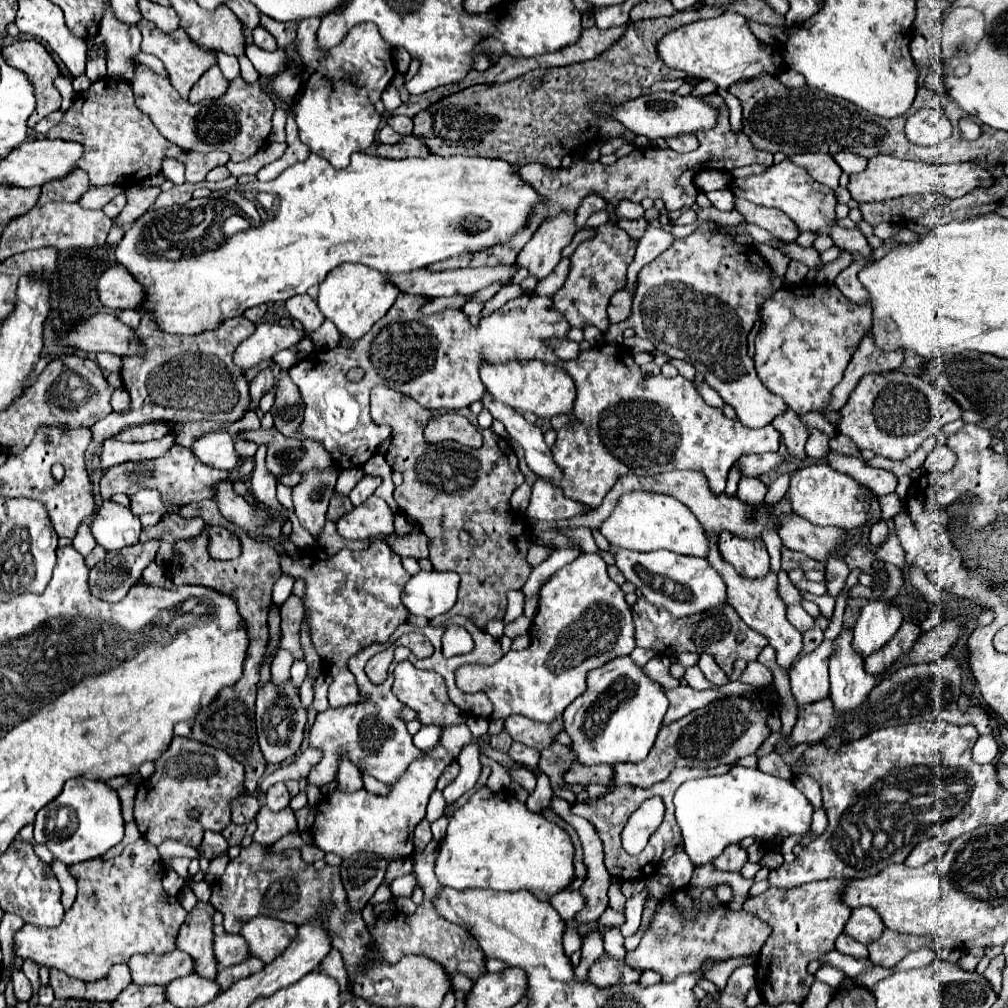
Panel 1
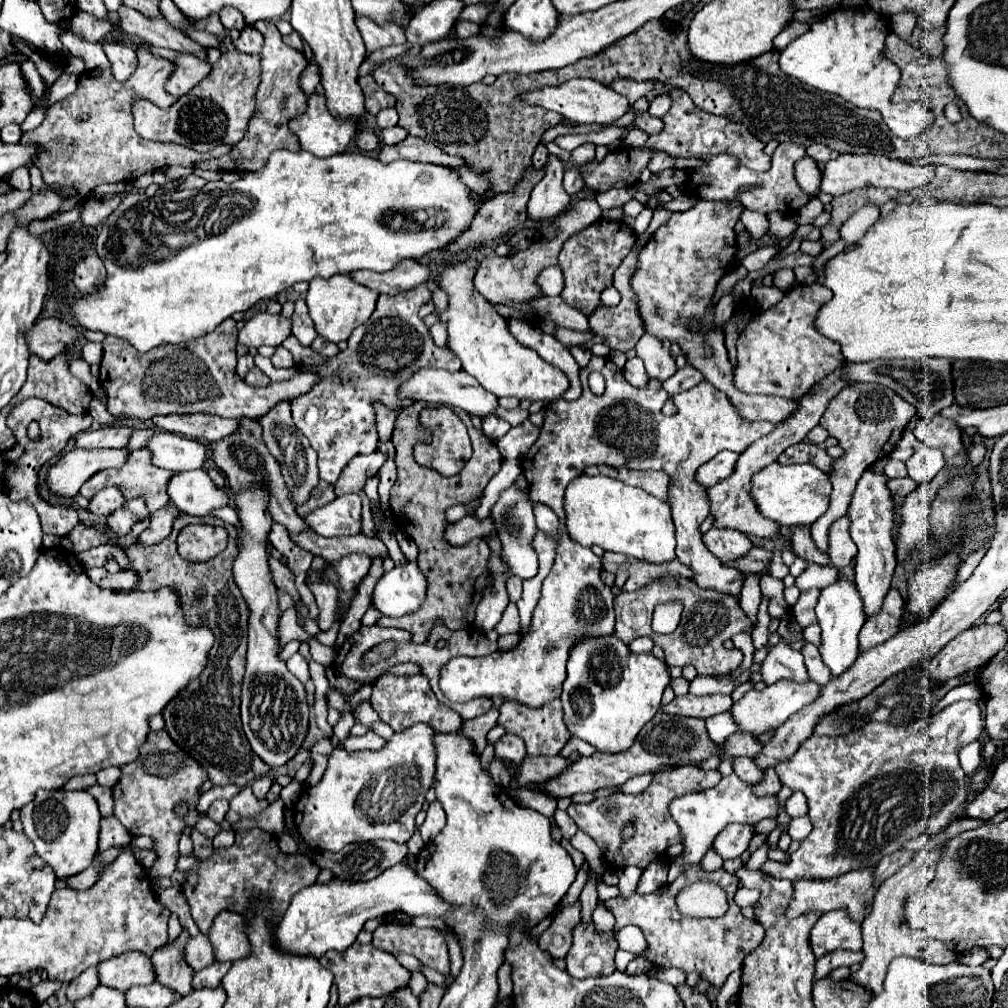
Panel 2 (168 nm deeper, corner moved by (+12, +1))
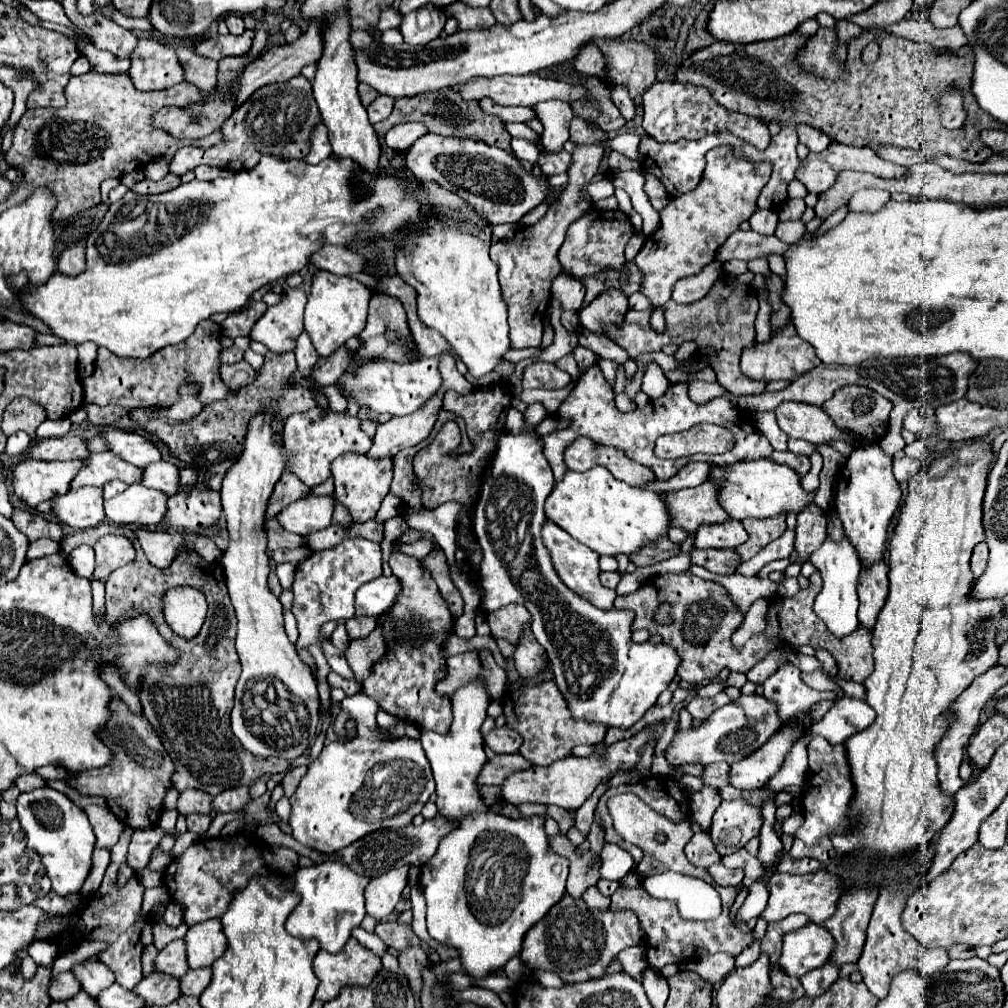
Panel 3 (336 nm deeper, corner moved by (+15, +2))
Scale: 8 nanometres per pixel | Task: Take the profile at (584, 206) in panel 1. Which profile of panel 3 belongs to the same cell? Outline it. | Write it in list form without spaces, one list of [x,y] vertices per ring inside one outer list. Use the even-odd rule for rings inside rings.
[[[537,139],[537,149],[539,149],[539,159],[537,159],[537,165],[541,167],[541,171],[545,175],[557,175],[557,173],[565,173],[569,169],[569,163],[571,163],[571,153],[567,153],[565,149],[557,151],[557,155],[545,155],[545,149],[541,147],[541,141]]]

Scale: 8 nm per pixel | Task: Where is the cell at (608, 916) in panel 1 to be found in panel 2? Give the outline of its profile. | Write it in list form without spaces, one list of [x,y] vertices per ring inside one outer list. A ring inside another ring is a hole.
[[[700,866],[690,868],[684,876],[680,876],[672,886],[660,888],[658,892],[646,896],[630,896],[630,898],[612,898],[606,900],[604,906],[616,916],[616,928],[624,928],[628,924],[636,924],[642,928],[648,948],[642,958],[658,968],[680,968],[686,974],[698,972],[700,980],[710,982],[720,988],[728,974],[742,968],[742,960],[748,952],[752,952],[764,938],[764,928],[756,920],[748,920],[742,916],[740,908],[734,904],[734,894],[738,890],[738,880],[734,874],[724,872],[722,868],[716,872],[704,872]],[[696,880],[712,880],[720,884],[728,896],[728,912],[722,918],[686,918],[676,912],[676,892],[684,888],[684,884],[694,884]]]

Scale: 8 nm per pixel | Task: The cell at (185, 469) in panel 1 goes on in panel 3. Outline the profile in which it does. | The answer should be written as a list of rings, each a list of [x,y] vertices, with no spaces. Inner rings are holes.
[[[111,451],[91,453],[85,457],[81,471],[73,477],[71,489],[85,487],[85,485],[103,487],[103,483],[113,481],[113,479],[125,481],[129,485],[137,483],[137,481],[141,481],[141,469],[137,469],[129,463],[123,463],[123,459],[119,459],[117,455],[111,455]]]

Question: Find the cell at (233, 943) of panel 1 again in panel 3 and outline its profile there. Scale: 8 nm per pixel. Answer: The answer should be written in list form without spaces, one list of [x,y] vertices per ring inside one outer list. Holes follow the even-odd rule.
[[[181,939],[171,941],[167,947],[163,947],[157,953],[157,957],[153,961],[153,971],[165,973],[165,975],[171,975],[177,979],[181,979],[189,971],[187,953],[185,953],[185,945]]]

